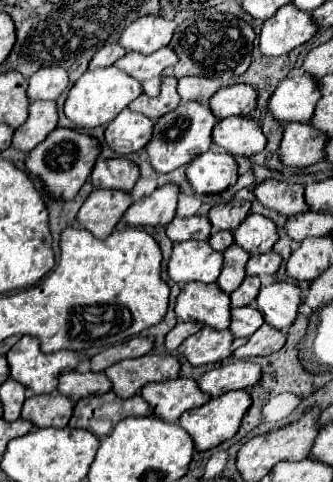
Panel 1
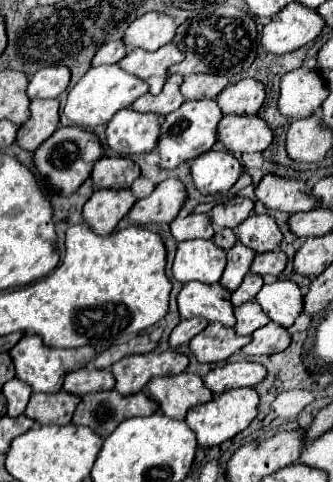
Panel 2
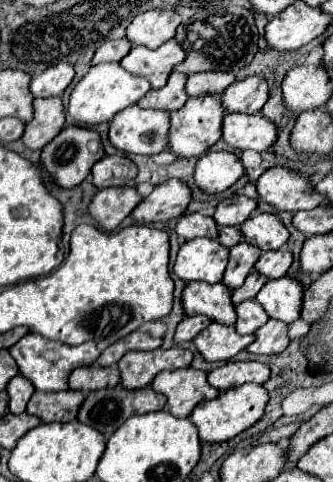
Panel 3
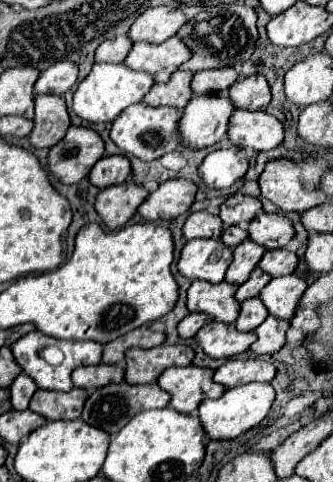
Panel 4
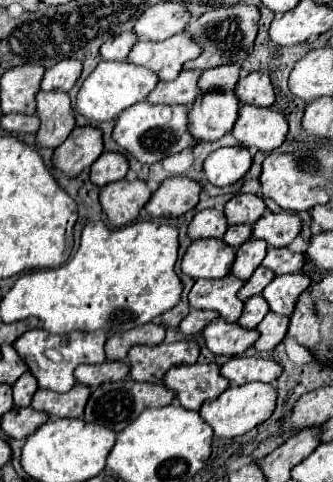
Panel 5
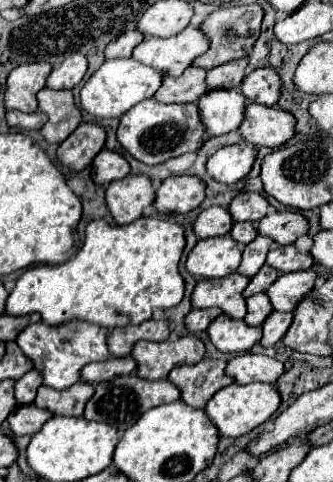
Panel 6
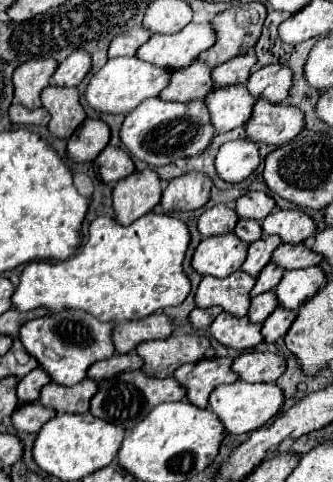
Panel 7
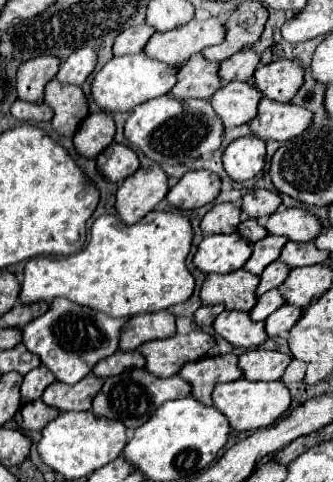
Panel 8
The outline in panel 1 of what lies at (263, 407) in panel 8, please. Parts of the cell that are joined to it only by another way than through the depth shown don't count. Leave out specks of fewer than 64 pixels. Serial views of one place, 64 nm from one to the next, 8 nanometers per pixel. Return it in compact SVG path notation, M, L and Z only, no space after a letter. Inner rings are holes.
M244 390L226 392L200 408L184 412L178 424L190 434L196 450L204 452L238 432L240 420L246 414L250 402L252 400Z

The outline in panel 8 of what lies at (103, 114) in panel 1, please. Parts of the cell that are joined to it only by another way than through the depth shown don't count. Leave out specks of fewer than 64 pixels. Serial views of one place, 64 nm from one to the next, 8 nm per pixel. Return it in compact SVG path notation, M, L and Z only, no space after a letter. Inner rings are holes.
M144 54L114 56L92 80L92 102L96 102L104 112L130 112L138 104L166 94L176 84L176 66L162 64Z

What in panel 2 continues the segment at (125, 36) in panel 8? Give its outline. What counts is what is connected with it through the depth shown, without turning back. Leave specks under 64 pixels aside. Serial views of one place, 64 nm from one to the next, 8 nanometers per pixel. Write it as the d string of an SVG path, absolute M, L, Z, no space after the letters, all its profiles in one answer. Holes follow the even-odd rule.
M116 40L116 42L108 42L104 44L94 60L92 60L92 66L102 66L102 64L116 64L118 60L122 60L126 56L126 46L122 40Z

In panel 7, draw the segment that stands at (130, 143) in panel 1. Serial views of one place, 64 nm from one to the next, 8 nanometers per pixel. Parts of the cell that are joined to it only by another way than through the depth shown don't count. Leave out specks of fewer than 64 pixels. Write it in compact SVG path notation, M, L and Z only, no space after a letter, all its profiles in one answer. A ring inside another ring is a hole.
M148 98L138 104L132 112L128 112L126 120L120 128L120 140L126 150L144 160L150 166L166 166L172 160L196 156L206 150L206 146L214 138L214 128L208 120L208 110L200 100L194 102L164 102L160 98Z

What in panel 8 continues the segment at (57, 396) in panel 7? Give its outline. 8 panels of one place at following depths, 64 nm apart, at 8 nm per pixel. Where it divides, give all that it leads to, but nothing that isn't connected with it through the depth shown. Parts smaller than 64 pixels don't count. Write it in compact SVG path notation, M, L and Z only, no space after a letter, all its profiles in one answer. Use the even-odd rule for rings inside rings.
M88 374L84 380L80 380L74 386L66 386L60 382L50 384L44 394L42 394L42 402L66 412L66 410L90 410L92 408L92 398L100 392L102 388L102 380Z

